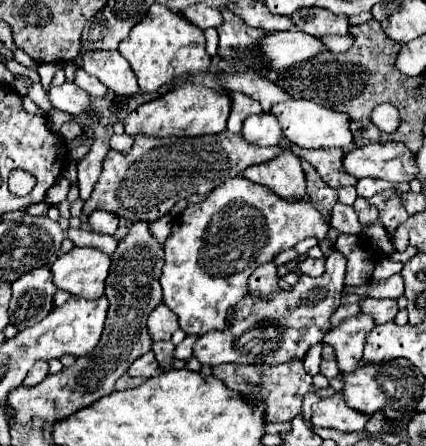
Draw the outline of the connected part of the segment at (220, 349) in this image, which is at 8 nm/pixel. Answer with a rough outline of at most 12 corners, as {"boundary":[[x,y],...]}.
{"boundary":[[345,255],[269,301],[243,297],[193,355],[223,363],[303,357],[339,307]]}

